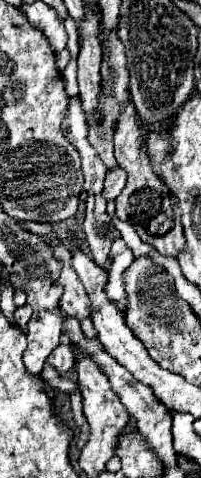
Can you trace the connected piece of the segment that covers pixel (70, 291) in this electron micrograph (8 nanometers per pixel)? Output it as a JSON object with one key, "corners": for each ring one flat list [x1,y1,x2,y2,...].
{"corners":[[48,233,46,239,52,239,52,247,56,247,56,257,64,263,62,273,60,273,60,285,64,287,64,295,62,295,60,307,62,307,62,311,64,311,68,317,74,317,74,319,82,321,82,319,86,319,86,317,92,315,92,307,88,305,90,299,88,299,88,293,84,291,82,281,78,279,76,271,72,269,72,255,70,255,70,251,56,239,54,233]]}

